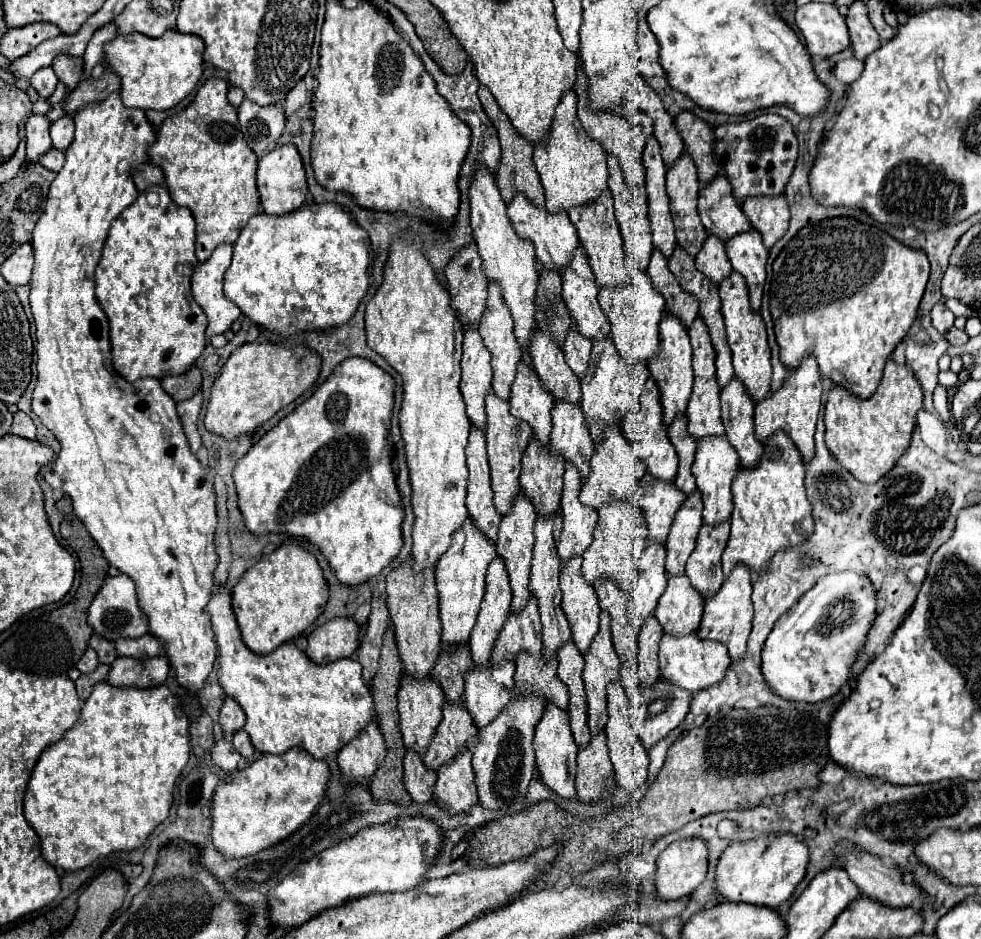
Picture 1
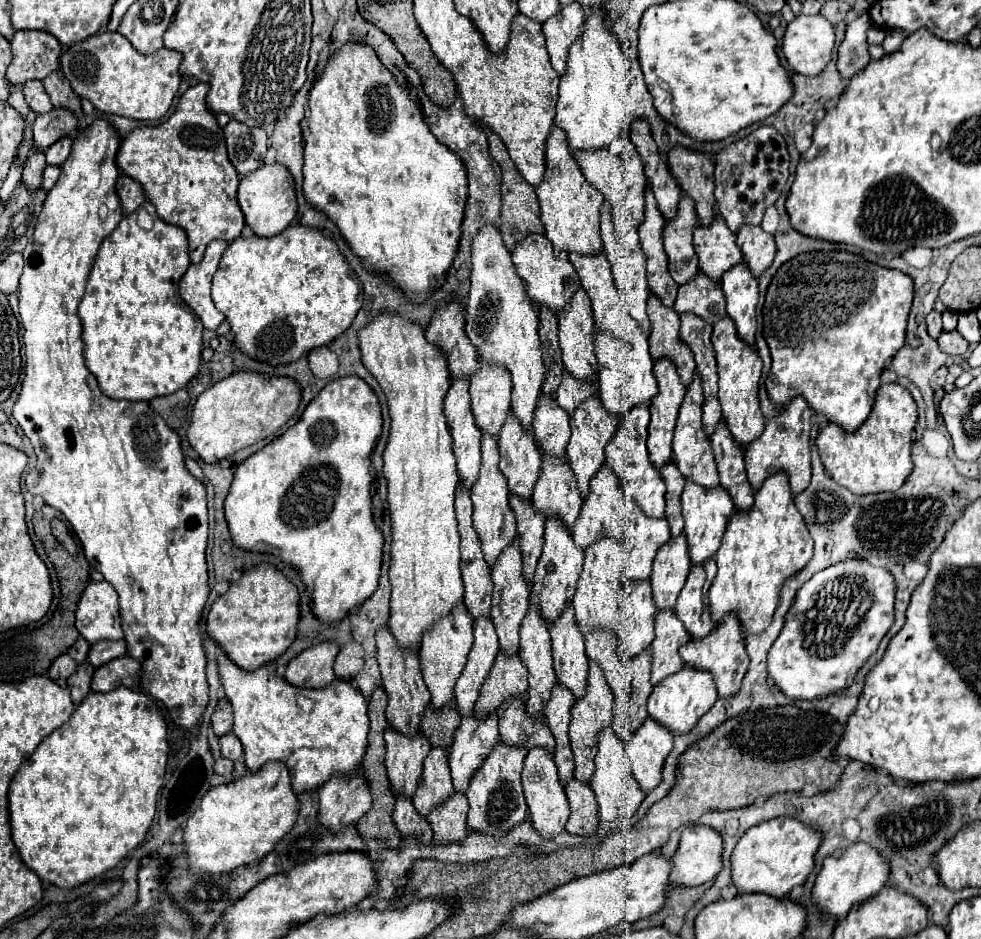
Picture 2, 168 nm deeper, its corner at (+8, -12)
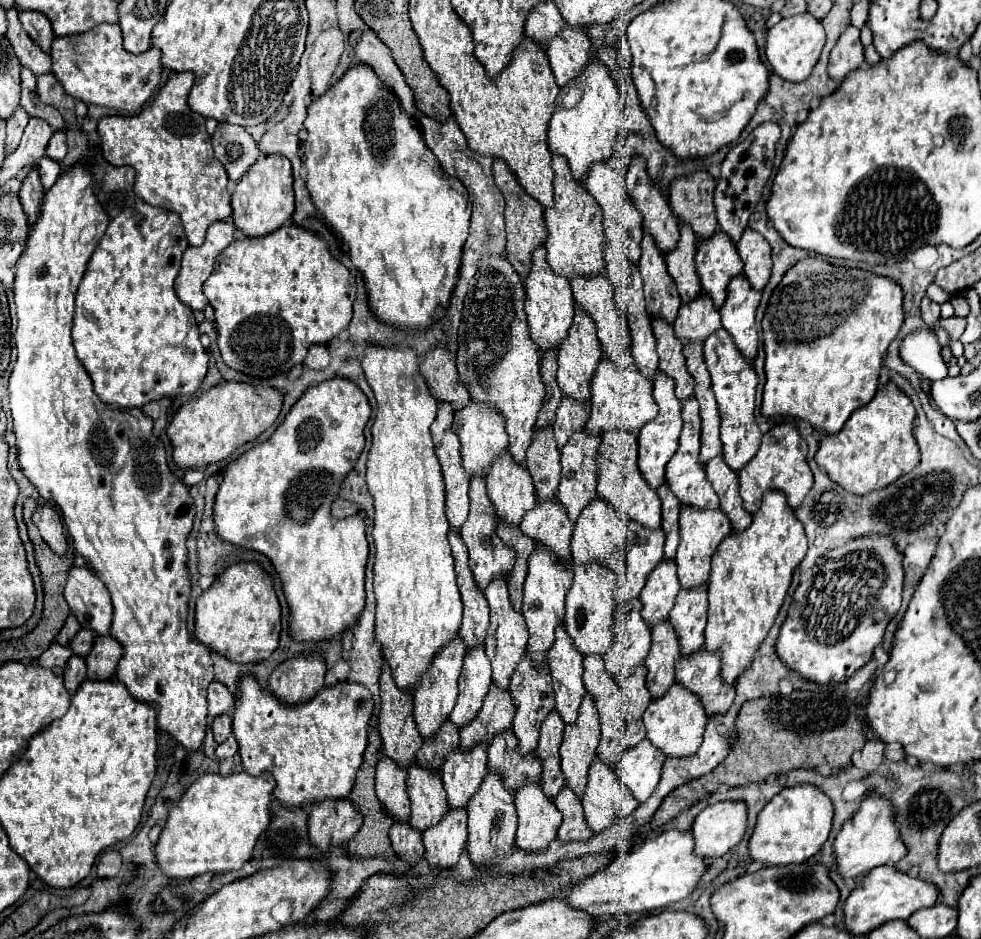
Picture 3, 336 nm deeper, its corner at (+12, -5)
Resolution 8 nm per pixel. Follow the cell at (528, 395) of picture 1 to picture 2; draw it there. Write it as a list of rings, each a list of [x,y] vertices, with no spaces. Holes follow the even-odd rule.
[[[513,410],[507,412],[499,434],[499,454],[499,470],[505,474],[509,490],[529,500],[541,468],[541,450],[535,434],[519,424]]]

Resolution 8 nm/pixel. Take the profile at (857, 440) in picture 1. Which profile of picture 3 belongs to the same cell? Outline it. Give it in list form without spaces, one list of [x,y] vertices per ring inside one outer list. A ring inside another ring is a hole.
[[[889,381],[877,389],[873,401],[849,417],[837,435],[827,435],[821,439],[815,461],[827,471],[831,481],[839,483],[853,495],[867,495],[883,489],[915,469],[919,463],[919,447],[913,437],[913,419],[913,403],[895,383]]]

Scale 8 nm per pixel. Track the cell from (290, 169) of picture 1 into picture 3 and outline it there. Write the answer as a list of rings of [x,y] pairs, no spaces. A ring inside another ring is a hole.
[[[267,155],[259,159],[249,169],[249,173],[245,173],[243,179],[235,185],[231,195],[231,207],[235,227],[247,237],[263,237],[289,223],[295,211],[295,197],[293,197],[291,163],[287,161],[287,157]]]

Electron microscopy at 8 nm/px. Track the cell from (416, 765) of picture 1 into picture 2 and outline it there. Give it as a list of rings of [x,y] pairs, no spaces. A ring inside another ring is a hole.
[[[397,796],[395,802],[395,824],[401,832],[401,836],[415,836],[423,842],[431,842],[433,840],[433,832],[431,832],[431,824],[427,822],[427,816],[419,814],[411,802],[409,796]]]

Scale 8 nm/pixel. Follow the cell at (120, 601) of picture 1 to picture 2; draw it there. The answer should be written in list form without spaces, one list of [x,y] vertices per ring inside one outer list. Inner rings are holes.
[[[105,580],[87,584],[75,616],[75,626],[89,644],[99,640],[123,640],[125,636],[117,608],[117,592]]]

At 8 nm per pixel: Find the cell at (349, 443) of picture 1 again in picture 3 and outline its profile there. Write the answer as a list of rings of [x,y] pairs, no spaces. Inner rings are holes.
[[[333,377],[329,381],[323,381],[323,383],[315,385],[315,387],[309,387],[301,395],[301,399],[291,407],[291,411],[285,415],[283,423],[275,429],[275,433],[267,441],[263,441],[261,445],[251,447],[239,459],[229,463],[229,467],[225,469],[223,481],[219,485],[215,503],[213,503],[215,533],[227,543],[235,543],[235,545],[249,547],[249,549],[255,549],[255,551],[263,553],[271,561],[271,565],[275,567],[275,571],[277,571],[277,575],[279,575],[279,579],[283,583],[283,593],[285,593],[285,599],[287,599],[287,605],[289,605],[289,611],[291,611],[291,615],[289,615],[289,635],[295,641],[329,641],[333,635],[353,629],[353,625],[357,625],[359,615],[361,615],[363,605],[365,605],[365,565],[367,565],[367,555],[369,555],[369,545],[367,545],[367,537],[365,537],[365,521],[361,517],[333,519],[329,509],[331,509],[333,499],[337,497],[341,481],[355,467],[355,463],[359,459],[359,453],[361,453],[361,449],[365,445],[363,429],[365,429],[369,417],[371,417],[369,401],[367,401],[365,393],[353,381],[347,381],[343,377],[337,377],[337,379]]]

